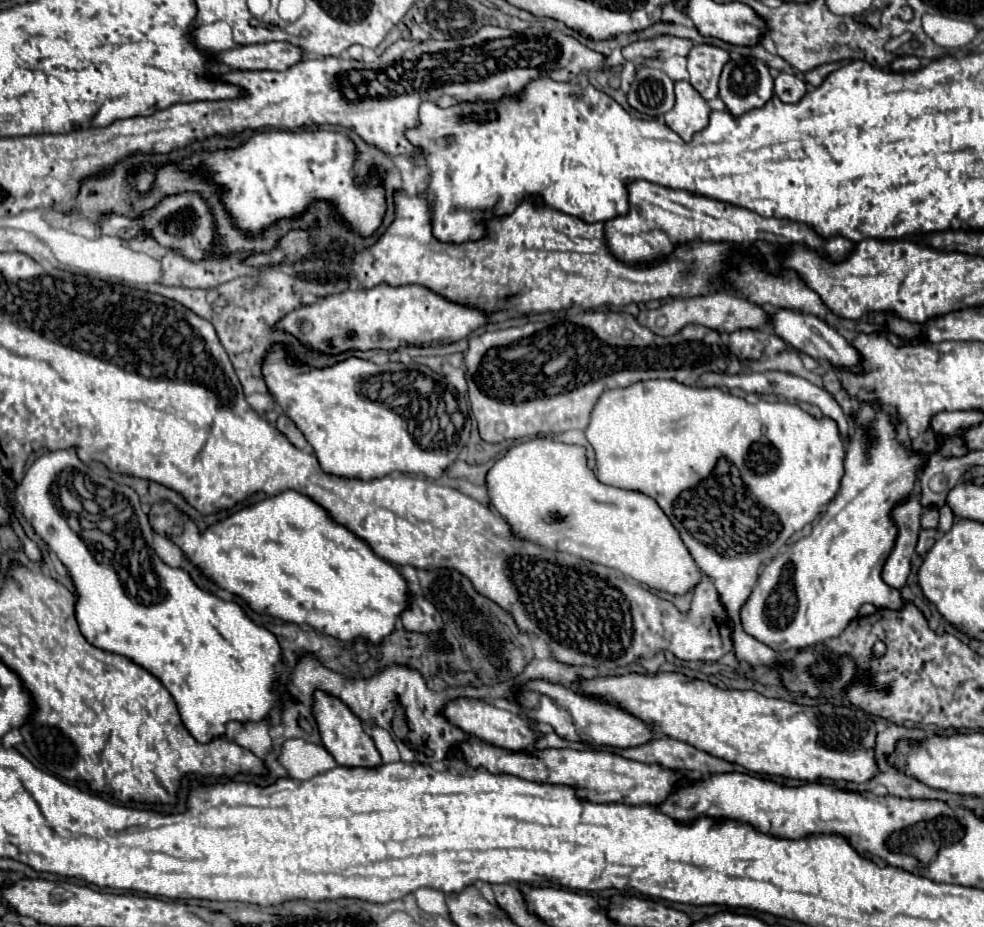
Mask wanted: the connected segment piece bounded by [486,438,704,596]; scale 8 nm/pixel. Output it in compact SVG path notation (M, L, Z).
M532 438L512 446L488 470L486 490L490 506L510 524L510 530L518 536L518 540L530 540L550 550L582 556L584 560L620 570L624 576L668 594L682 596L694 590L704 576L662 508L642 492L622 490L598 482L594 472L586 466L582 446L562 444L552 438Z

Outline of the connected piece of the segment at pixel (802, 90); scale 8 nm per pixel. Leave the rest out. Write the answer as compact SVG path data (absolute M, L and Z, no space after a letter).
M780 72L774 80L774 94L782 102L798 102L806 94L806 90L808 90L806 82L796 74Z

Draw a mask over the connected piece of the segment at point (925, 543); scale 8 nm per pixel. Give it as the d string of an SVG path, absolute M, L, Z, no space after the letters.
M920 530L920 536L918 536L918 544L916 544L916 552L920 554L920 556L924 556L930 548L932 548L932 544L936 542L936 530Z

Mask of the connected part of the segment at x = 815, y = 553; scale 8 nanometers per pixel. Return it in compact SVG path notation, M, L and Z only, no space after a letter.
M860 404L860 410L858 410L856 420L854 420L854 434L852 434L852 440L850 440L848 452L846 452L846 462L844 462L846 474L844 474L844 478L842 478L842 488L840 488L838 496L828 504L826 514L824 514L822 520L812 528L812 534L810 534L810 536L806 536L806 538L802 538L802 540L790 544L784 554L776 556L770 564L766 564L762 576L758 578L756 588L752 590L748 602L746 602L746 604L742 606L742 610L740 610L742 626L744 626L744 630L746 630L752 638L756 638L758 642L762 642L762 644L766 644L766 646L770 646L770 648L774 648L774 650L778 650L778 652L790 650L790 648L802 650L802 648L810 648L810 646L822 644L822 642L828 640L828 638L840 636L840 634L844 632L846 624L858 616L858 608L860 608L862 604L866 604L866 602L874 604L876 608L894 608L894 610L904 608L904 598L902 598L900 590L890 588L890 586L882 580L880 572L882 572L882 564L886 562L886 556L890 554L890 548L894 546L894 536L896 536L896 526L894 526L894 522L892 522L892 518L890 518L890 510L892 510L898 502L902 502L902 500L914 490L914 478L916 478L916 472L918 472L918 468L920 468L920 460L922 460L922 456L918 456L918 454L908 454L908 452L896 442L894 424L890 422L890 414L888 414L888 412L884 412L882 408L872 406L872 404Z

